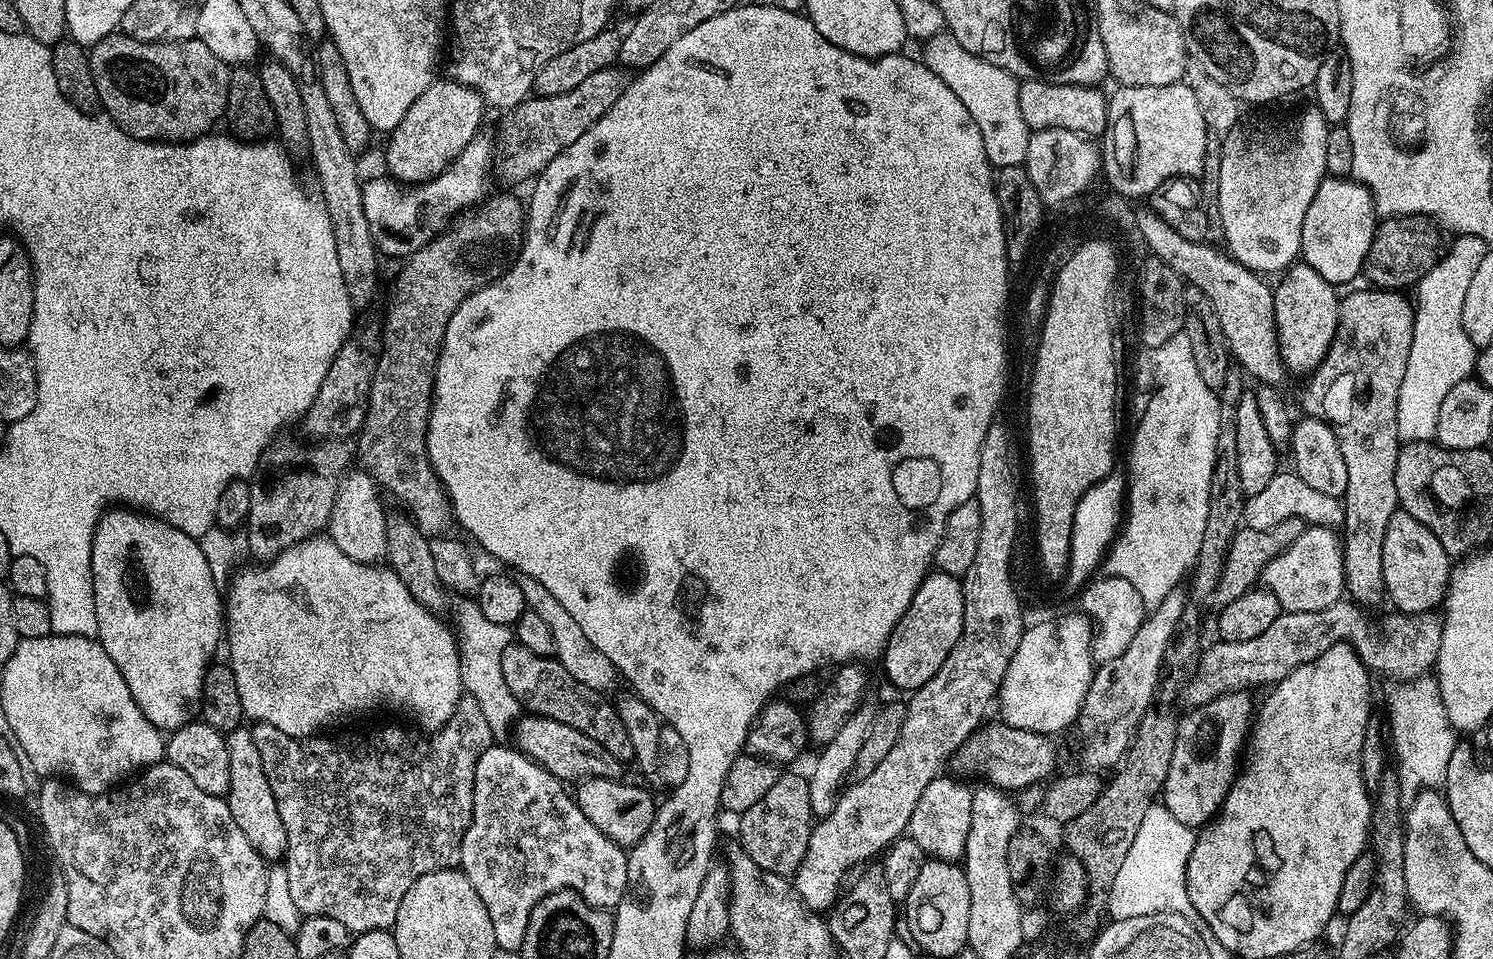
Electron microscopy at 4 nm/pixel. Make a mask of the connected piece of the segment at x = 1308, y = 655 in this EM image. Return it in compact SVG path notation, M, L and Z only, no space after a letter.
M1341 598L1334 602L1334 606L1326 606L1326 610L1310 610L1309 612L1285 612L1281 611L1278 618L1274 618L1263 634L1258 634L1258 638L1250 638L1250 642L1230 642L1220 640L1203 649L1198 657L1198 663L1191 673L1190 679L1183 685L1182 700L1188 706L1199 706L1210 702L1215 696L1220 696L1224 692L1234 692L1237 690L1251 689L1251 684L1268 684L1275 686L1281 680L1285 680L1290 673L1298 670L1306 662L1314 662L1322 654L1326 654L1334 645L1347 642L1355 648L1357 653L1365 661L1370 662L1376 668L1381 668L1384 672L1389 672L1393 676L1393 681L1407 682L1427 677L1435 669L1438 650L1442 646L1442 630L1444 629L1444 617L1439 611L1418 612L1415 614L1391 614L1384 620L1384 629L1377 636L1372 636L1372 628L1368 625L1368 620L1363 616L1365 613L1351 599Z

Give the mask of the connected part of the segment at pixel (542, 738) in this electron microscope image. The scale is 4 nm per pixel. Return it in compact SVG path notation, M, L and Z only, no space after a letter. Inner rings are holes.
M524 714L519 717L514 727L514 744L525 756L529 756L535 764L540 764L551 776L561 782L579 782L590 776L603 780L615 780L621 775L622 762L610 754L594 738L586 738L586 734L574 730L574 726L565 726L562 722L554 722L554 718L542 718Z

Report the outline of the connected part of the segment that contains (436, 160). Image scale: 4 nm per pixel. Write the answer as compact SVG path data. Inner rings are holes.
M451 78L433 79L432 84L406 110L406 118L387 137L387 175L405 186L424 184L442 174L456 161L458 154L481 131L486 105L474 89Z

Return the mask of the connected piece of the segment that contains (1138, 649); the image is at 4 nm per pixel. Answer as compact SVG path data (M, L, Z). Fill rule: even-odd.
M1180 590L1171 592L1160 604L1155 605L1145 615L1142 626L1138 626L1138 634L1134 634L1130 646L1126 646L1126 650L1122 650L1122 654L1118 654L1118 658L1099 665L1093 671L1092 681L1086 690L1086 698L1080 707L1080 717L1076 719L1074 725L1074 732L1080 735L1080 760L1085 764L1082 764L1085 769L1100 774L1103 773L1103 768L1115 769L1128 755L1128 747L1132 744L1136 728L1140 725L1140 719L1153 707L1152 696L1154 700L1162 679L1160 668L1165 667L1164 655L1177 628L1180 627L1180 619L1186 603L1186 596L1184 597L1182 593L1183 591Z

